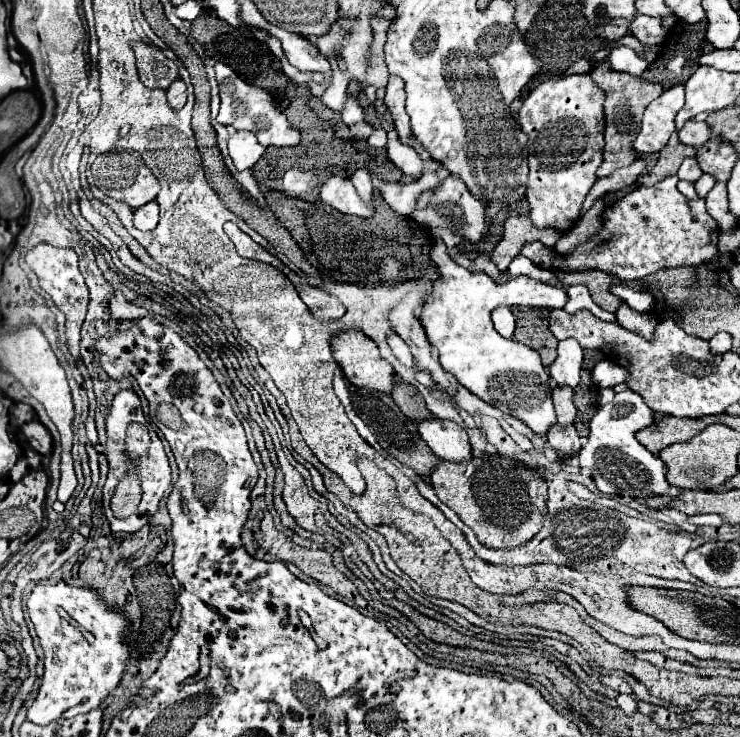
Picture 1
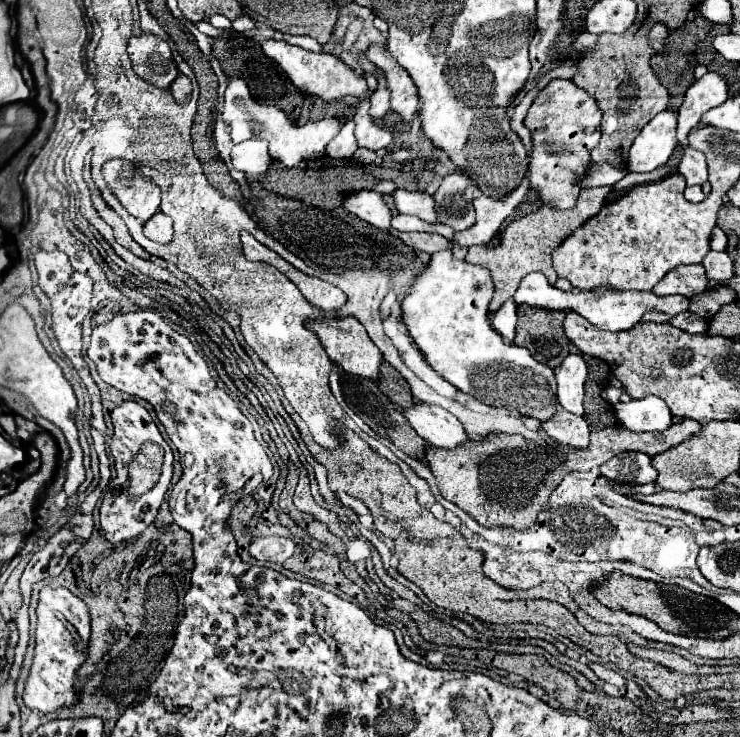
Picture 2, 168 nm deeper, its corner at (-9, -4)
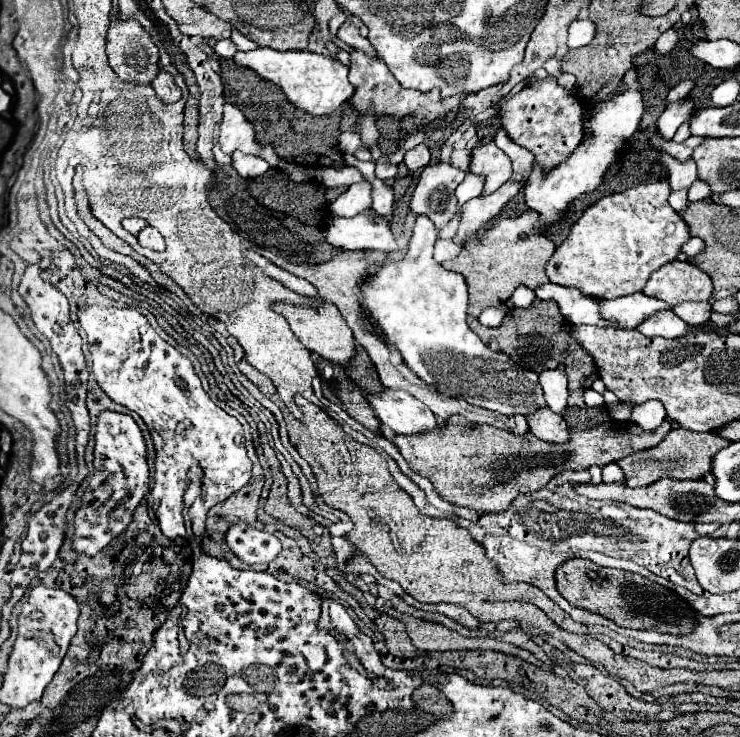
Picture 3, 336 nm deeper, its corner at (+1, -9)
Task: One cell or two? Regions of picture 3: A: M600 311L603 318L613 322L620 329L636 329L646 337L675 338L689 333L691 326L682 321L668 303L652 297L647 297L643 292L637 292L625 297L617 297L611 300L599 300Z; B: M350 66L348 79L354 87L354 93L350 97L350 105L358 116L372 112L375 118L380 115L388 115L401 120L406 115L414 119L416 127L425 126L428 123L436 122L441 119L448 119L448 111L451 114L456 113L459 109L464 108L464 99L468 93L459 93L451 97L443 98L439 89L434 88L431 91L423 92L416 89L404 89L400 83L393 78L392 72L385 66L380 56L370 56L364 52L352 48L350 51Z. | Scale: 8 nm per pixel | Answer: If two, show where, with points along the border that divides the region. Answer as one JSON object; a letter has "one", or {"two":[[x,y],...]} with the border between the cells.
{"A":{"two":[[668,308],[658,310],[647,316],[635,328]]},"B":"one"}

